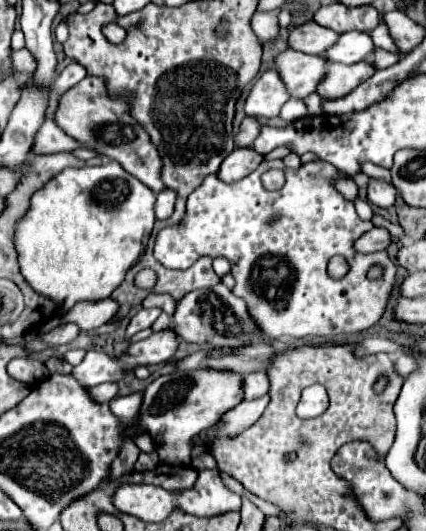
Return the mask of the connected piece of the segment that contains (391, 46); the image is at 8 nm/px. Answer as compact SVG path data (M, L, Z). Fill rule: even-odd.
M379 24L379 26L371 32L371 38L373 38L375 46L381 46L381 48L385 48L385 50L389 50L389 52L395 52L395 54L401 54L391 36L387 34L387 28L385 28L383 24ZM387 38L389 38L389 40L387 40Z

